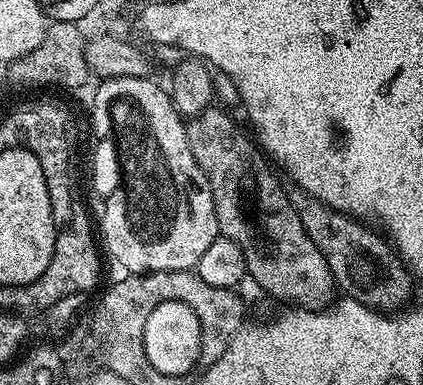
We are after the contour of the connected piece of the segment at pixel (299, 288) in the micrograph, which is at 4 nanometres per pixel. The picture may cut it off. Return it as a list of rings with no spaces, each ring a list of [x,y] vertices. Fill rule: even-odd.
[[[221,107],[207,108],[185,127],[191,155],[195,155],[195,163],[199,163],[203,175],[209,180],[220,236],[237,242],[243,255],[245,272],[251,279],[255,279],[255,283],[259,283],[262,294],[270,293],[281,301],[290,301],[290,306],[314,311],[334,304],[335,282],[327,267],[327,259],[323,259],[319,247],[311,243],[311,235],[303,231],[303,223],[299,223],[299,215],[295,207],[291,207],[288,192],[283,185],[281,189],[280,179],[269,170],[270,162],[263,156],[254,138],[248,132],[245,134],[224,112],[228,113]]]

